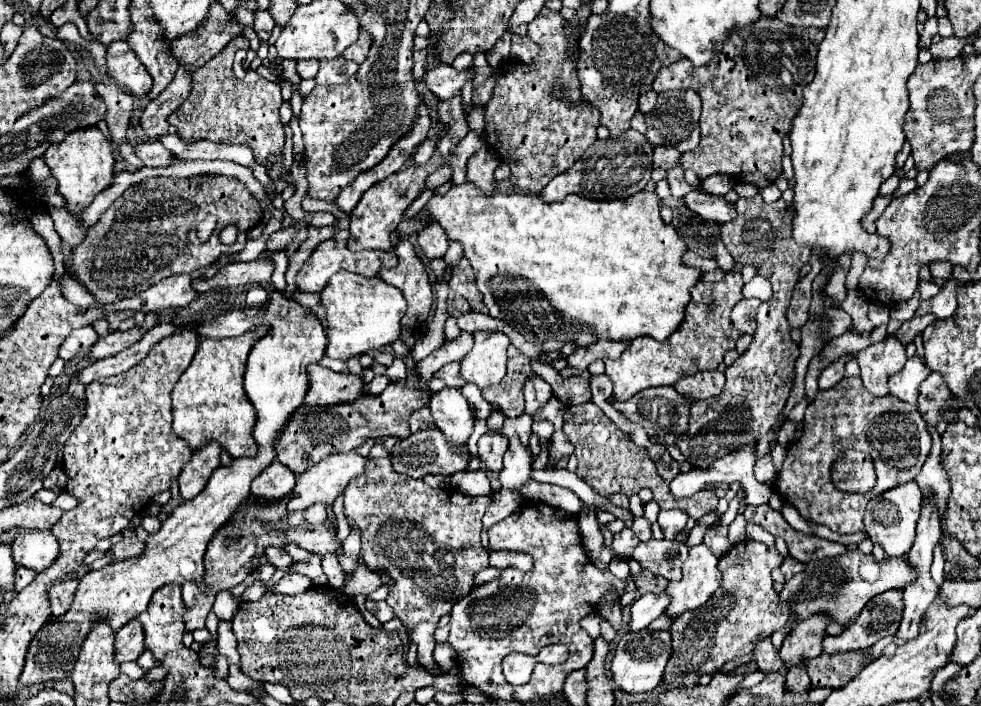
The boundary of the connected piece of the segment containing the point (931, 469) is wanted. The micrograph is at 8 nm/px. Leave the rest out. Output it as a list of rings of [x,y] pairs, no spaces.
[[[928,428],[932,432],[932,452],[924,464],[924,468],[920,470],[920,476],[916,478],[918,486],[922,488],[922,492],[932,492],[936,506],[940,508],[940,514],[944,512],[944,504],[948,500],[948,492],[950,492],[950,484],[948,484],[948,474],[946,470],[940,466],[940,456],[942,456],[942,440],[936,432],[936,428]]]

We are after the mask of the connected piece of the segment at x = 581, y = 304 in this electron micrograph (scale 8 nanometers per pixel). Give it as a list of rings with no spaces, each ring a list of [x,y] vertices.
[[[464,182],[460,186],[452,184],[448,194],[444,196],[432,196],[430,202],[420,210],[418,218],[426,218],[428,224],[438,222],[444,232],[448,234],[450,242],[462,244],[462,254],[470,262],[470,266],[476,272],[476,286],[484,296],[484,304],[490,310],[490,316],[508,318],[506,322],[514,326],[524,338],[538,340],[540,344],[550,344],[550,350],[560,350],[566,342],[574,344],[592,344],[596,338],[610,338],[610,340],[634,340],[638,336],[650,336],[656,340],[666,340],[684,320],[684,310],[690,302],[690,288],[698,282],[702,272],[698,268],[690,268],[682,264],[682,254],[686,252],[686,244],[678,238],[676,230],[672,226],[666,226],[660,218],[658,208],[658,196],[656,192],[638,192],[636,196],[630,196],[626,200],[588,200],[578,194],[568,194],[562,202],[544,202],[542,198],[534,194],[518,194],[518,192],[504,192],[494,190],[490,196],[486,196],[476,184]]]

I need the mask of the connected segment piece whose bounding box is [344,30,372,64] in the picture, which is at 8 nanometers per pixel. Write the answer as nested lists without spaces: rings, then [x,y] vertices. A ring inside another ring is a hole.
[[[362,30],[362,32],[360,32],[358,42],[356,42],[356,44],[352,44],[352,46],[348,46],[348,48],[344,50],[344,58],[346,58],[346,60],[354,60],[354,62],[358,62],[358,64],[360,64],[360,62],[368,56],[370,44],[372,44],[370,34],[366,34],[366,32]]]

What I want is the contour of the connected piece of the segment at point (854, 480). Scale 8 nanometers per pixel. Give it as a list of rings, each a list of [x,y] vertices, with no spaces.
[[[858,450],[842,452],[832,464],[832,484],[842,492],[870,492],[876,486],[872,458]]]

